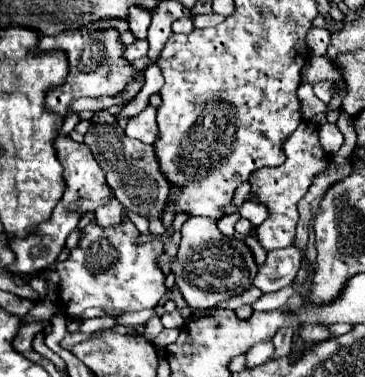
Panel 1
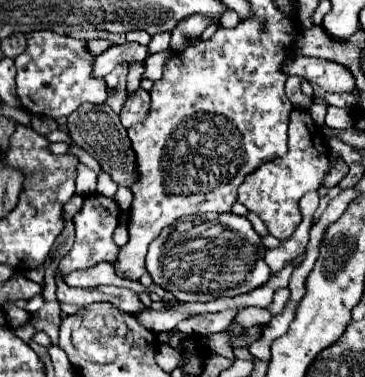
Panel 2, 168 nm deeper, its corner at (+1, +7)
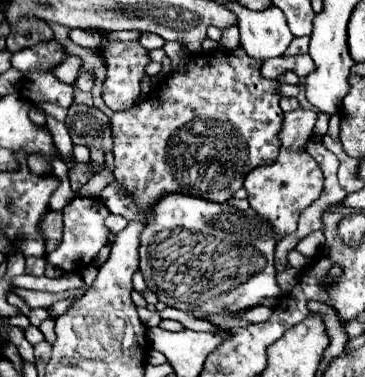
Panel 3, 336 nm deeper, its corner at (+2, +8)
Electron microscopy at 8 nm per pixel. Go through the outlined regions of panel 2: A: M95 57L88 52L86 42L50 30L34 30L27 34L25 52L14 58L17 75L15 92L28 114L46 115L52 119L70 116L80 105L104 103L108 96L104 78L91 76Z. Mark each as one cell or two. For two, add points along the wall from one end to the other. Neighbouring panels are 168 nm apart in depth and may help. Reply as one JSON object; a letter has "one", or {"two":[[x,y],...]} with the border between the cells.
{"A":"one"}

